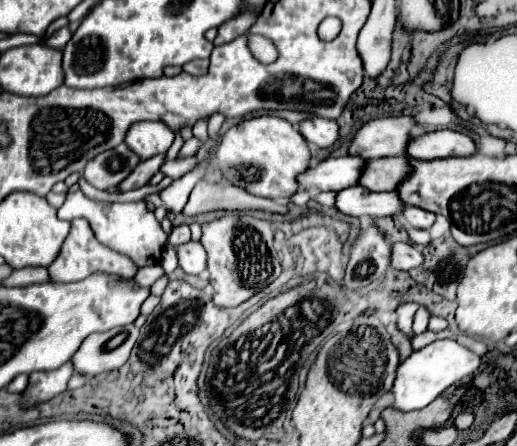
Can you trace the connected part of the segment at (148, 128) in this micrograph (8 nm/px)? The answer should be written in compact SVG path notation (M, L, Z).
M136 122L128 128L124 142L142 158L168 152L174 140L174 132L164 122Z

